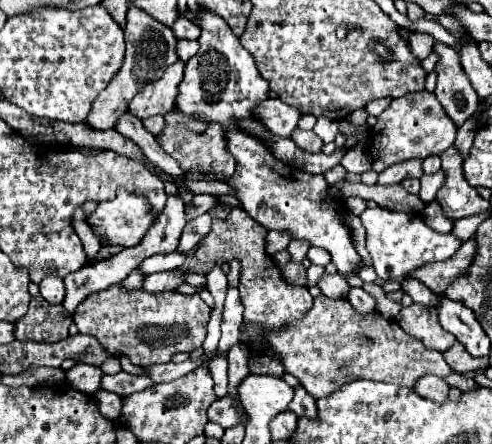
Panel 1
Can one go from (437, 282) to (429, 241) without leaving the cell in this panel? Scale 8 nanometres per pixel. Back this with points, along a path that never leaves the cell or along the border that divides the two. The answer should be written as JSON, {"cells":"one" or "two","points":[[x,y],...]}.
{"cells":"two","points":[[408,278],[414,270],[417,270],[417,267],[424,267],[429,263],[445,262],[445,259],[452,258],[460,250],[462,243]]}

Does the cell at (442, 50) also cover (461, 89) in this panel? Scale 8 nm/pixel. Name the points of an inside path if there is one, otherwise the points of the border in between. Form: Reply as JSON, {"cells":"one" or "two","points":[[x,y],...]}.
{"cells":"one","points":[[455,70]]}

